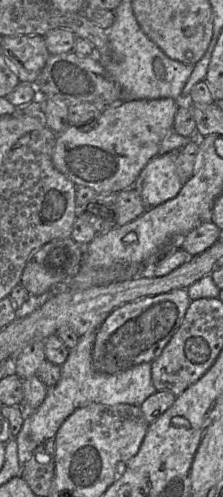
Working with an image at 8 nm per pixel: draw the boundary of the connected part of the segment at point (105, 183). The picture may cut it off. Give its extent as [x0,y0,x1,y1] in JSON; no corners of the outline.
[52,98,181,193]

